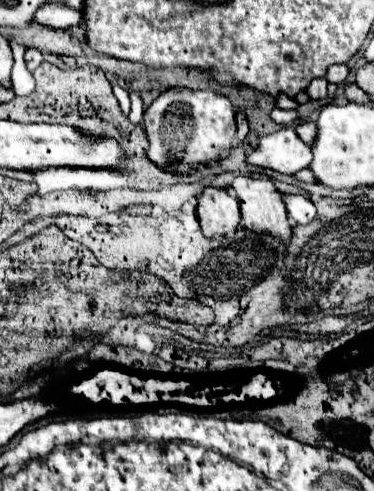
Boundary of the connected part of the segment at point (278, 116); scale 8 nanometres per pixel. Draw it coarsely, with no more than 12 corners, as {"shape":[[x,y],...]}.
{"shape":[[272,111],[272,119],[276,123],[288,125],[298,121],[298,111]]}

